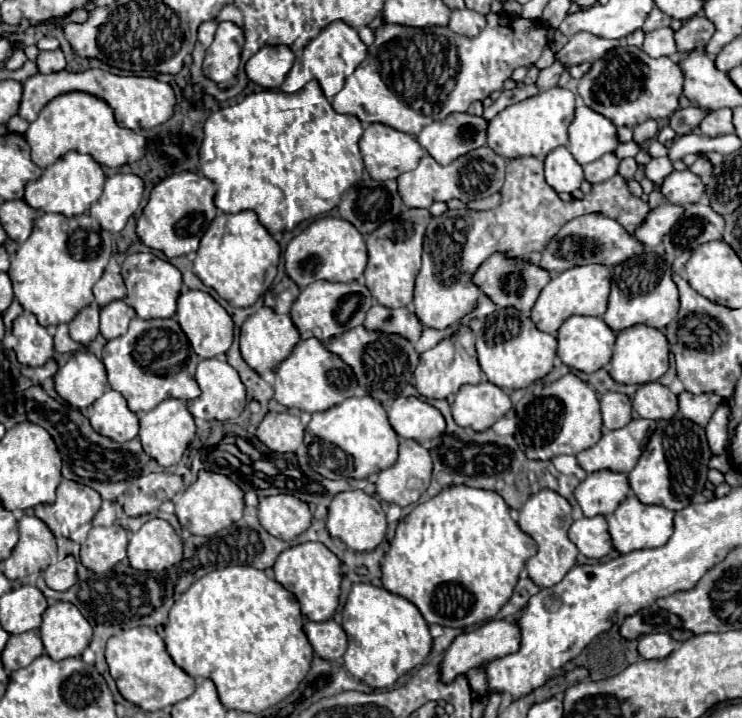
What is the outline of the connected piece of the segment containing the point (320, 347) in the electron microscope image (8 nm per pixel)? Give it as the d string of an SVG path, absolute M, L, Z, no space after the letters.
M315 337L303 339L295 345L291 355L279 365L273 383L275 401L279 401L289 409L301 409L309 413L327 411L329 407L351 397L355 393L355 387L357 387L357 379L353 375L353 369L341 357L327 351L325 345Z

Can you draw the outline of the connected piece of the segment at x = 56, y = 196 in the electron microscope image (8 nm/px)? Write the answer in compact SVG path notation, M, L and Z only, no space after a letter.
M69 151L59 161L49 165L39 179L27 183L25 201L27 205L43 213L61 213L65 217L75 217L87 213L89 207L101 197L103 183L105 183L105 173L91 155Z

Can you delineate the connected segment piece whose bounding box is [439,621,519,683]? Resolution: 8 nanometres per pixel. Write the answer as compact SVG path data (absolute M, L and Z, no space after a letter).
M489 621L469 633L463 633L453 639L453 643L443 653L443 659L439 663L439 679L443 683L451 683L457 675L465 675L469 669L475 669L491 659L505 657L509 653L515 653L519 649L519 629L515 621Z

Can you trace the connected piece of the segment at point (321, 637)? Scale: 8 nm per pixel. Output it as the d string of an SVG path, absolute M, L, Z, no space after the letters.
M309 621L305 625L305 633L313 645L313 651L323 659L341 659L347 649L347 635L339 623L323 621L315 623Z

